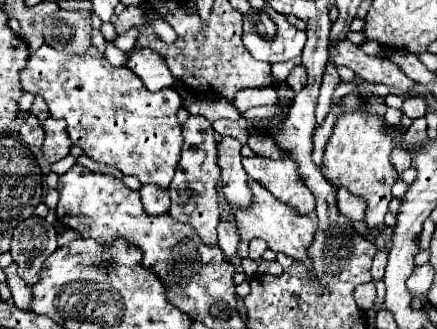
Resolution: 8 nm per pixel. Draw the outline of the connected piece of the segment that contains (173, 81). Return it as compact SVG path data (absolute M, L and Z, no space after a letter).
M149 48L131 50L131 58L129 58L127 66L137 76L141 76L147 90L157 92L161 88L175 88L175 90L181 88L179 80L167 68L163 56L159 52L155 52L155 50L149 50Z

